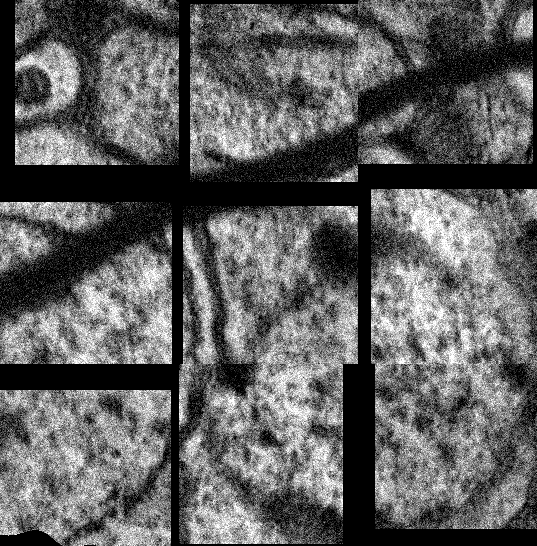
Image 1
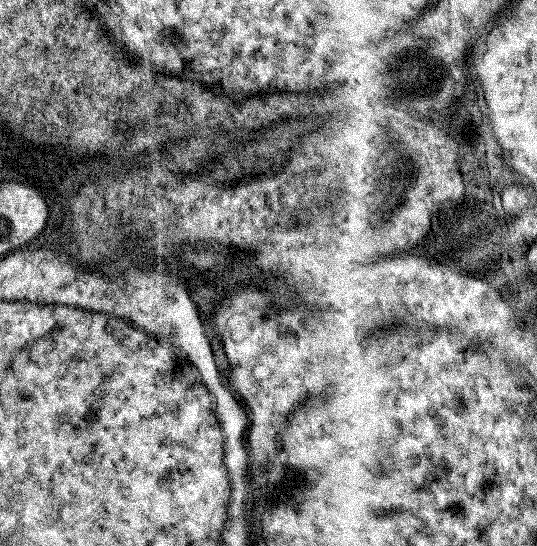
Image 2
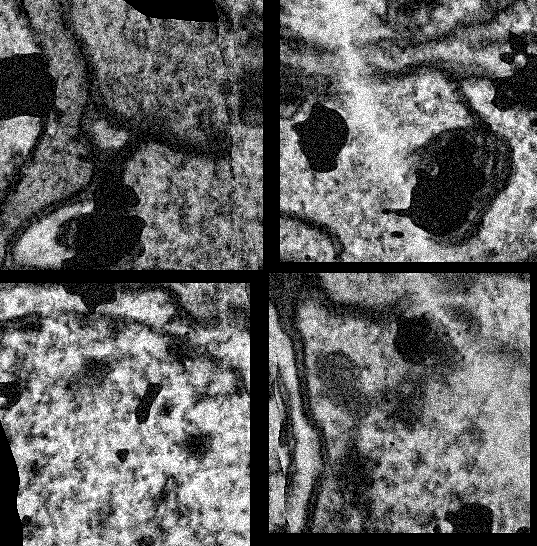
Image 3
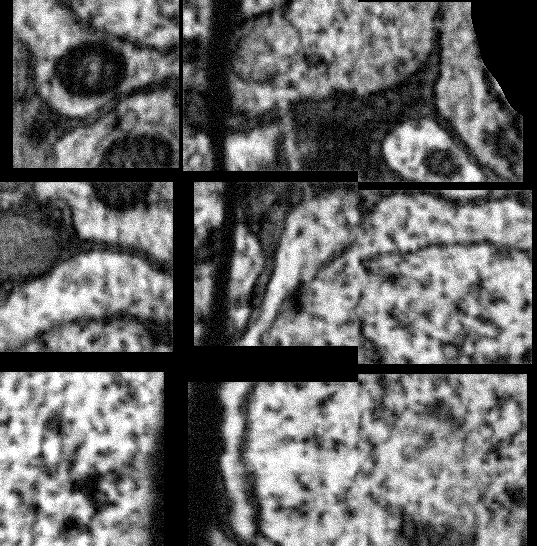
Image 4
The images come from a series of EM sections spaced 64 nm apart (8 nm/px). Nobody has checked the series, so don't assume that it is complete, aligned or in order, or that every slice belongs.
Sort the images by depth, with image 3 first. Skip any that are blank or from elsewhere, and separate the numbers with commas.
3, 1, 2, 4

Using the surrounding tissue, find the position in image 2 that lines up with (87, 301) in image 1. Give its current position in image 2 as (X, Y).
(139, 458)

